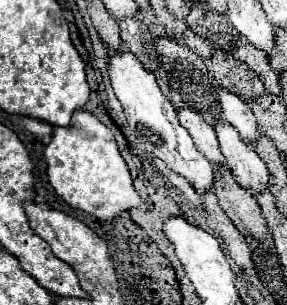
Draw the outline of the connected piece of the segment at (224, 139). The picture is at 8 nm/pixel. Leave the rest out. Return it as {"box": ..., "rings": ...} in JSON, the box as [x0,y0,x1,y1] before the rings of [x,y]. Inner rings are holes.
{"box":[213,119,269,193],"rings":[[[217,119],[213,127],[217,131],[219,149],[227,159],[229,169],[235,175],[237,183],[249,189],[251,193],[259,193],[267,189],[269,171],[265,163],[259,159],[259,155],[253,151],[253,147],[249,147],[241,139],[241,135],[237,135],[237,131],[229,127],[229,123],[225,123],[223,119]]]}

